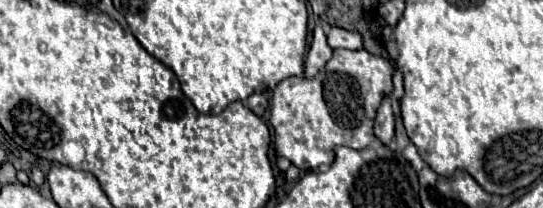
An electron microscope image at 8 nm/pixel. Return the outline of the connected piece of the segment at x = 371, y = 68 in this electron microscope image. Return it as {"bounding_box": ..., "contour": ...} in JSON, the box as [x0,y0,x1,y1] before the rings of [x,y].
{"bounding_box":[271,50,393,172],"contour":[[[333,50],[333,58],[311,80],[291,76],[277,84],[271,98],[273,148],[301,172],[333,162],[333,146],[363,150],[375,142],[373,122],[381,98],[391,94],[393,66],[387,58],[361,50]]]}

